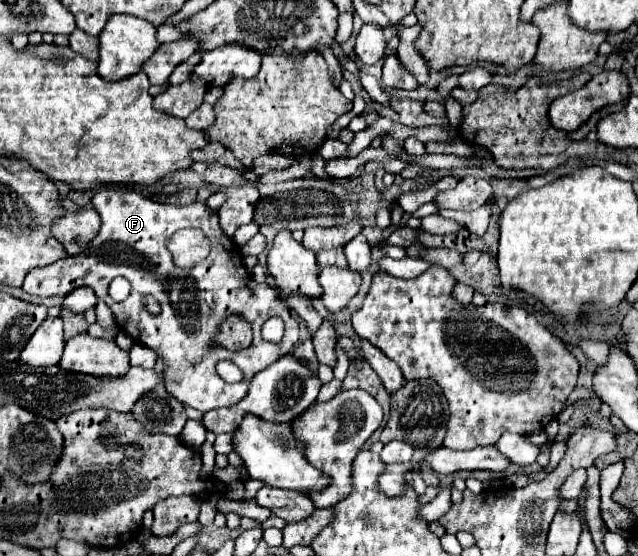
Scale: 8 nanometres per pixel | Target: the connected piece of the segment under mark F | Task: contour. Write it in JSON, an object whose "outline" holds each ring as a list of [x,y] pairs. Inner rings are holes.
{"outline":[[[106,189],[94,195],[92,205],[102,217],[102,229],[90,243],[90,247],[76,257],[66,257],[48,267],[30,271],[22,289],[38,297],[64,297],[76,287],[94,289],[96,297],[112,309],[120,331],[130,335],[136,343],[154,349],[156,355],[164,359],[166,389],[180,403],[190,405],[200,413],[238,403],[248,393],[252,375],[256,375],[264,367],[270,367],[282,355],[288,355],[296,345],[298,321],[290,315],[288,305],[278,297],[276,289],[256,283],[246,267],[242,267],[244,263],[240,249],[236,247],[234,239],[228,239],[228,235],[220,231],[218,213],[206,203],[196,201],[186,207],[162,205],[130,189]],[[182,225],[194,225],[198,228],[192,229],[202,229],[212,241],[210,255],[202,261],[202,265],[194,265],[192,269],[176,267],[172,263],[170,251],[166,249],[170,235],[174,231],[184,231]],[[118,275],[126,277],[132,285],[128,299],[122,303],[112,301],[108,295],[108,285]],[[144,295],[154,295],[158,299],[158,303],[162,305],[160,315],[150,315],[144,309]],[[228,315],[240,315],[250,323],[254,341],[248,349],[236,353],[222,347],[212,349],[216,331]],[[272,315],[282,317],[286,325],[284,337],[278,343],[264,341],[260,335],[264,321],[268,321]],[[220,359],[228,359],[238,365],[244,373],[244,381],[234,385],[226,383],[216,373],[216,363]]]}

